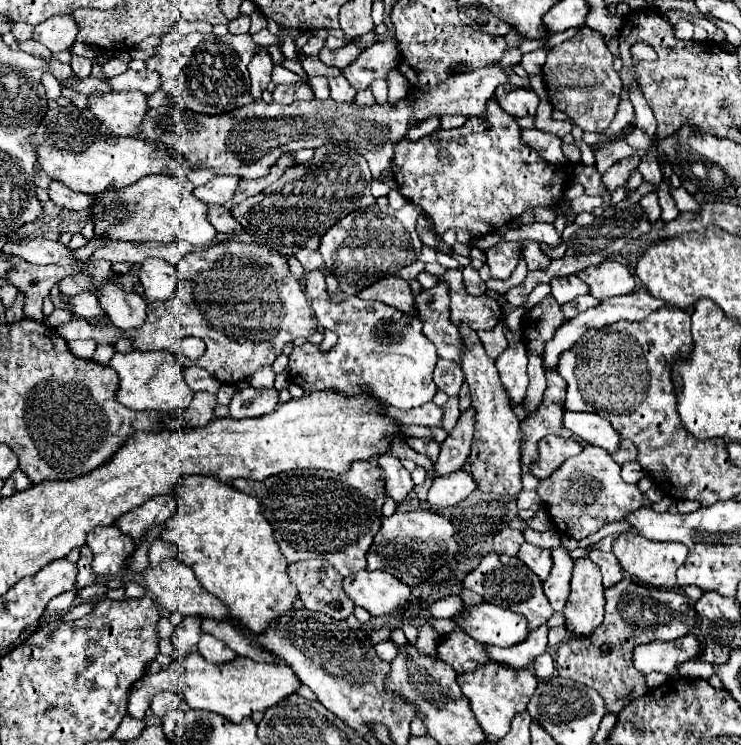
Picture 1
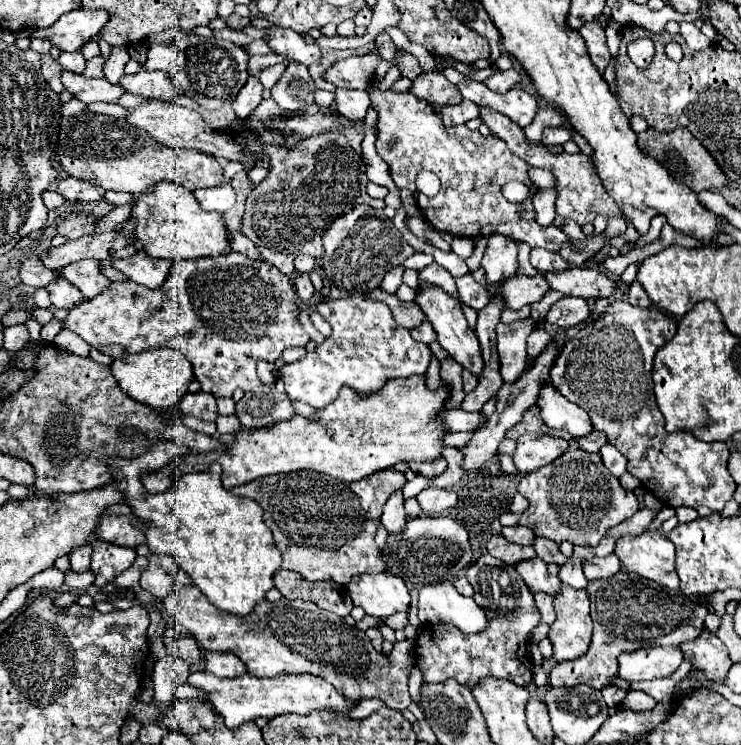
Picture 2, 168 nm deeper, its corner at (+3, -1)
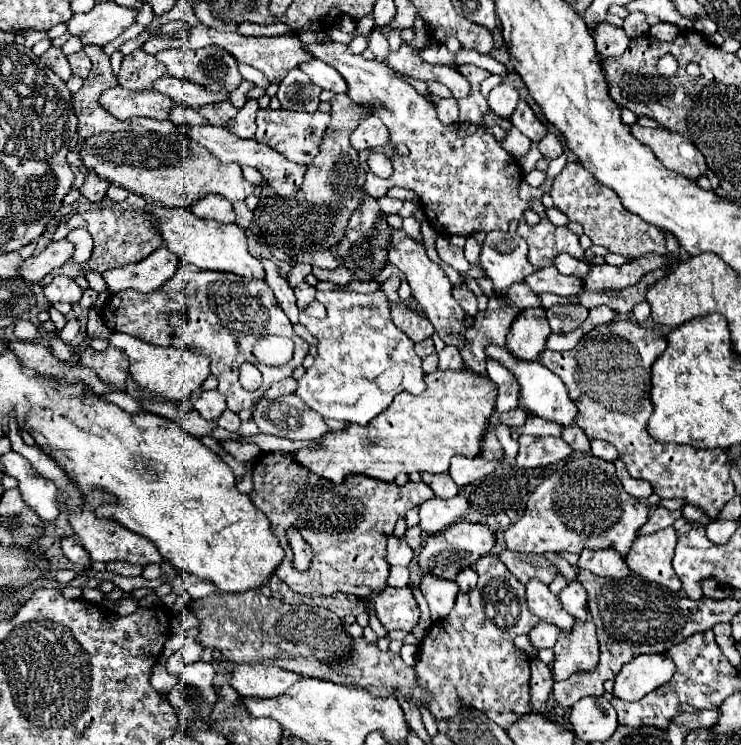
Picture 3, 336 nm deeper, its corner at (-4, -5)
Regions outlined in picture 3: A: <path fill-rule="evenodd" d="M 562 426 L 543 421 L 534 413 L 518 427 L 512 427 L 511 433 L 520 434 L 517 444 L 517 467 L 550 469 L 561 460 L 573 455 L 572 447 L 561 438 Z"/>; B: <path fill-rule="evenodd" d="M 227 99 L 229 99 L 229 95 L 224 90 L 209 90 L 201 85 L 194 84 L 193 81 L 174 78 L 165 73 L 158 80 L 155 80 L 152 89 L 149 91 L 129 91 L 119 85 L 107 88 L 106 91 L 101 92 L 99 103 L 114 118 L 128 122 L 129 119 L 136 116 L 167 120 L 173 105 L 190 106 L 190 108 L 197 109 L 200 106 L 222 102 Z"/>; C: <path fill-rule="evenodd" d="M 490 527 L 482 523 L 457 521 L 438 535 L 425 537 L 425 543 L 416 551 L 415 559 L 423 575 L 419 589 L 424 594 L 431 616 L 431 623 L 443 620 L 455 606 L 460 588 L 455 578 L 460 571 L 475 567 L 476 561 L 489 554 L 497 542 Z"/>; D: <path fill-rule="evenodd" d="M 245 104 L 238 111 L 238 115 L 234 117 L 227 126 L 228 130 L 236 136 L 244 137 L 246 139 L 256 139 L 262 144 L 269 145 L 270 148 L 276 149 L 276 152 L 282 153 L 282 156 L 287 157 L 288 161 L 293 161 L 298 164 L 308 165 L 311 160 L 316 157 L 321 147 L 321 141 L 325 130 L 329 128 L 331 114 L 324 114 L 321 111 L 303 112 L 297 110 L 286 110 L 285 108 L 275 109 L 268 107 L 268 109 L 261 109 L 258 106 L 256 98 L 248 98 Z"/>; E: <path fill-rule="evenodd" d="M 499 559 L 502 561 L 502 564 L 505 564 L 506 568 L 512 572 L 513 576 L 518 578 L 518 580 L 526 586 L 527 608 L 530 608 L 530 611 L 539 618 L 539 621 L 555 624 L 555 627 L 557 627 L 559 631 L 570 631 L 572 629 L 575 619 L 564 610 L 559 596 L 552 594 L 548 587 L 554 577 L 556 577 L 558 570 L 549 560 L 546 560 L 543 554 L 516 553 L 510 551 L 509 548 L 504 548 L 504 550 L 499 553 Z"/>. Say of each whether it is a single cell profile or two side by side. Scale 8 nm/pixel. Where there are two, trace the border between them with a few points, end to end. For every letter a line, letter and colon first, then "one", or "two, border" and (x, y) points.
A: two, border (520, 435), (552, 435), (560, 437)
B: two, border (152, 89), (163, 93), (173, 104)
C: two, border (423, 575), (430, 573), (438, 577), (454, 580)
D: two, border (260, 108), (256, 112), (254, 138)
E: two, border (549, 584), (543, 583), (539, 579), (531, 578), (525, 585)

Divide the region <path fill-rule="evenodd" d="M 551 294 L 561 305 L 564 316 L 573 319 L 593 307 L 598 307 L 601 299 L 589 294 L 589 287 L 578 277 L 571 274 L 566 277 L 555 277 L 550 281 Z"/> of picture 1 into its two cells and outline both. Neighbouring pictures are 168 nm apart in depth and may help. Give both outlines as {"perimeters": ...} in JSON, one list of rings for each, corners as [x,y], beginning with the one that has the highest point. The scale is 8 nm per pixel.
{"perimeters":[[[[571,274],[566,277],[555,277],[550,281],[551,294],[559,305],[565,305],[579,295],[589,294],[589,287],[578,277]]],[[[586,294],[579,295],[576,299],[570,300],[561,307],[562,311],[564,312],[564,316],[570,320],[576,317],[576,315],[579,315],[579,313],[584,313],[584,311],[593,309],[593,307],[598,307],[600,303],[601,299],[598,299],[590,294]]]]}

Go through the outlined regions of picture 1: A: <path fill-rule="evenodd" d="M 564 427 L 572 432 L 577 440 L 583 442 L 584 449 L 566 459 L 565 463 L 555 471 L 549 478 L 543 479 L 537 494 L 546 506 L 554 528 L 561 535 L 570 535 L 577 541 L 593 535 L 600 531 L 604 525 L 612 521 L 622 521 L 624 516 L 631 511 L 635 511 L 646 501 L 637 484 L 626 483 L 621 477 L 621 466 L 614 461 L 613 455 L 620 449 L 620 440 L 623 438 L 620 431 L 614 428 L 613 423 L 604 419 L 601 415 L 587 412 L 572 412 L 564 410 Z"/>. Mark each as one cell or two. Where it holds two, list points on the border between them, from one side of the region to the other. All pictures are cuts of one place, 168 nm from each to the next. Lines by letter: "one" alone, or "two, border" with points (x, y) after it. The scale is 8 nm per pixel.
A: two, border (584, 445), (586, 443), (600, 446), (612, 456)

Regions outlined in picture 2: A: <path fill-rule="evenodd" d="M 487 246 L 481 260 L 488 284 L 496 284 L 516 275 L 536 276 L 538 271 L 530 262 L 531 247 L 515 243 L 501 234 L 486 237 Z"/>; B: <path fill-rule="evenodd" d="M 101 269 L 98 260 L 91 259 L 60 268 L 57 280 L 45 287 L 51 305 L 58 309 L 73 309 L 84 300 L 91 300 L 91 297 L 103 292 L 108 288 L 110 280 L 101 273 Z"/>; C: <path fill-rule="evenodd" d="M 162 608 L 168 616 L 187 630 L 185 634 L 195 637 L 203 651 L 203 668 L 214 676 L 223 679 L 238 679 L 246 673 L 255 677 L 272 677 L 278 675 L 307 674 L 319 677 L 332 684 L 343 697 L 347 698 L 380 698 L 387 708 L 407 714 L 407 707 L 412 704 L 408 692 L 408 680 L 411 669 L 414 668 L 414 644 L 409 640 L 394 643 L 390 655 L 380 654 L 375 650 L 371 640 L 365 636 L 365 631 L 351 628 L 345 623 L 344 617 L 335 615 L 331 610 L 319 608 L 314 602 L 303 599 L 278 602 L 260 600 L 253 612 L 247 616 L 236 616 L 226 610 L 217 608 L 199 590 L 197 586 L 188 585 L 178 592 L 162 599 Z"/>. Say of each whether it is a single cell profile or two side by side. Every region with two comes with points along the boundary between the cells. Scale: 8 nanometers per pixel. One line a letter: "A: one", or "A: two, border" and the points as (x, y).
A: two, border (518, 243), (517, 259), (516, 274)
B: two, border (59, 276), (65, 277), (70, 281), (84, 299)
C: two, border (203, 652), (208, 650), (232, 653), (248, 672)

